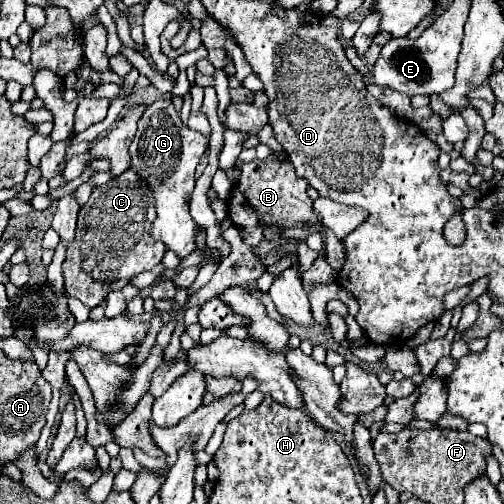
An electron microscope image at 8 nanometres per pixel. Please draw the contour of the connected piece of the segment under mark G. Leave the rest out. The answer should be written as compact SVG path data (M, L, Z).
M169 99L155 101L139 119L137 135L131 141L131 169L139 171L143 179L147 179L149 187L155 191L157 199L157 219L153 223L153 237L165 243L167 249L175 251L179 257L187 257L187 249L195 249L195 229L197 223L189 215L187 195L195 187L195 167L201 161L209 145L209 137L201 135L199 131L189 129L175 111Z

